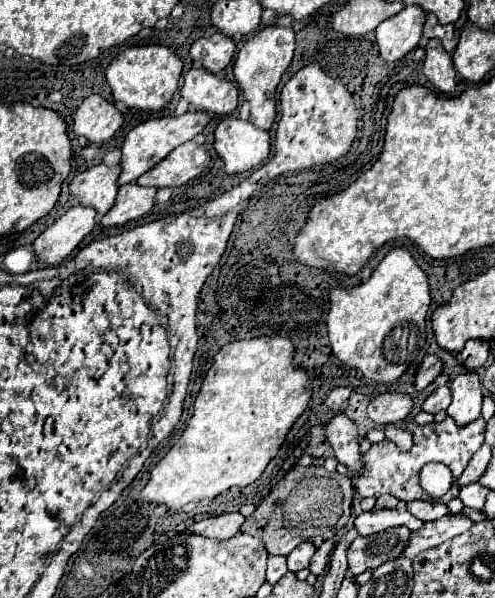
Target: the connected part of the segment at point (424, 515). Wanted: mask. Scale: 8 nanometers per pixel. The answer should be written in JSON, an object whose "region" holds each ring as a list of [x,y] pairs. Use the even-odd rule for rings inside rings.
{"region":[[[410,501],[406,503],[406,509],[420,521],[434,521],[448,513],[448,507],[444,503],[432,503],[432,501]]]}

